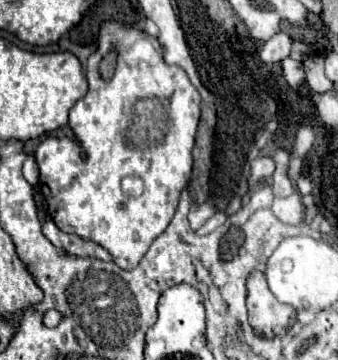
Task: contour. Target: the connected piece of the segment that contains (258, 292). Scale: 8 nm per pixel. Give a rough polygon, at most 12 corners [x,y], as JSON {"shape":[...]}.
{"shape":[[262,272],[248,278],[248,314],[264,336],[296,322],[292,308],[268,292]]}

